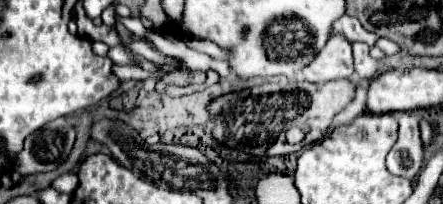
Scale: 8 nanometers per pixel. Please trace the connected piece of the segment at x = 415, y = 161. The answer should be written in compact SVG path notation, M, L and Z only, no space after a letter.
M402 113L398 121L400 121L400 133L396 145L388 153L388 169L394 175L412 181L424 165L420 127L418 127L418 119L410 113Z

